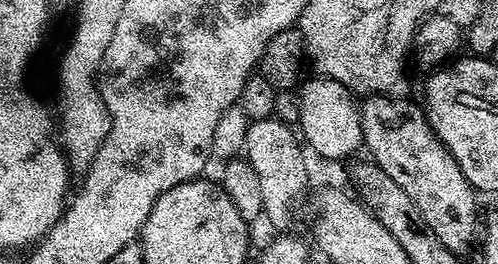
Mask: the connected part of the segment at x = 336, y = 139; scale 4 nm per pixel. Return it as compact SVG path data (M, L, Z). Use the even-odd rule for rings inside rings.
M317 75L303 80L300 85L300 126L305 144L310 144L322 157L338 161L341 157L350 157L357 149L363 148L362 113L354 106L355 94L345 89L336 79ZM302 129L302 131L301 131ZM306 136L306 139L305 137Z

